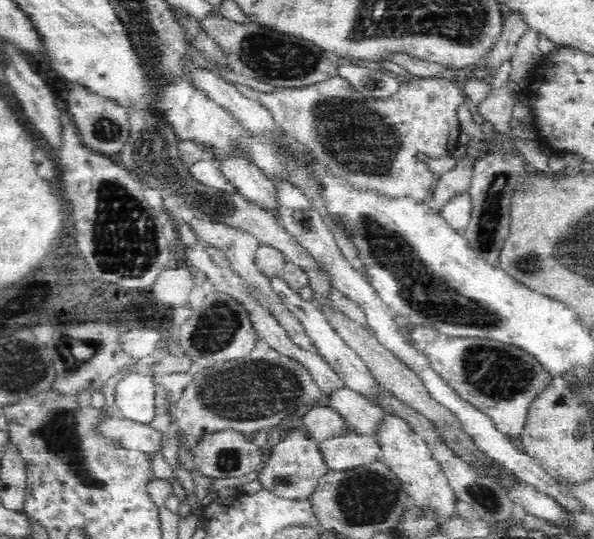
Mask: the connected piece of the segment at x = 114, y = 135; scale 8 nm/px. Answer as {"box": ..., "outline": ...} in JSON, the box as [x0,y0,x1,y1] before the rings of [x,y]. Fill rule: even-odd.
{"box":[65,84,131,157],"outline":[[[79,84],[70,87],[68,97],[66,97],[66,105],[68,105],[68,111],[65,113],[68,113],[69,117],[72,118],[73,125],[77,128],[81,141],[86,147],[113,157],[122,151],[128,141],[131,129],[128,110],[104,97],[92,94]]]}

